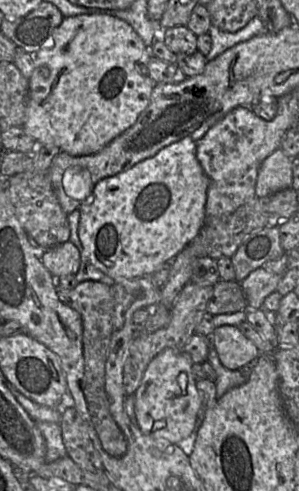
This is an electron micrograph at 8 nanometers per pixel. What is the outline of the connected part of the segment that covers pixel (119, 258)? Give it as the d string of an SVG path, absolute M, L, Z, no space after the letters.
M185 137L162 148L154 156L136 163L134 166L123 172L101 179L95 185L91 197L79 207L79 238L91 263L106 274L108 279L112 280L116 278L139 278L143 276L151 276L164 263L171 262L174 257L199 234L201 228L205 224L205 205L208 185L209 178L197 159L196 142L191 137Z

